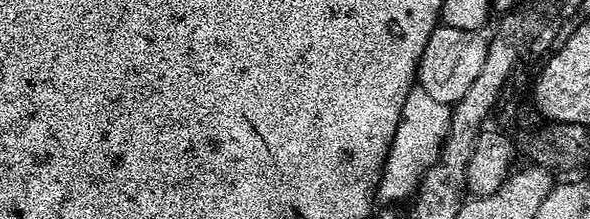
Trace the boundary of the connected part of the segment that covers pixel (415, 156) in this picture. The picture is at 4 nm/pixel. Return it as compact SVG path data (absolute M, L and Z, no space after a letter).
M421 87L410 90L382 168L382 178L378 180L376 197L379 202L398 203L394 201L402 201L405 197L406 200L413 198L426 169L432 167L442 149L442 138L450 126L450 110L451 106L432 99L432 95L428 95L428 91Z

